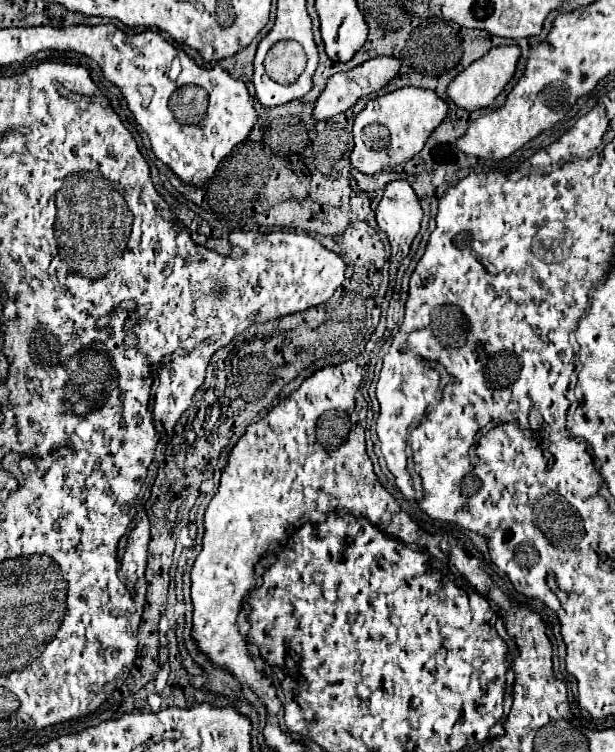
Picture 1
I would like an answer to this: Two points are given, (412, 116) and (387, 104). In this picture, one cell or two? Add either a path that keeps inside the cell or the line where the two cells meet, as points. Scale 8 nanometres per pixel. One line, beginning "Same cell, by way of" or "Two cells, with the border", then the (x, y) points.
Same cell, by way of (400, 107)

